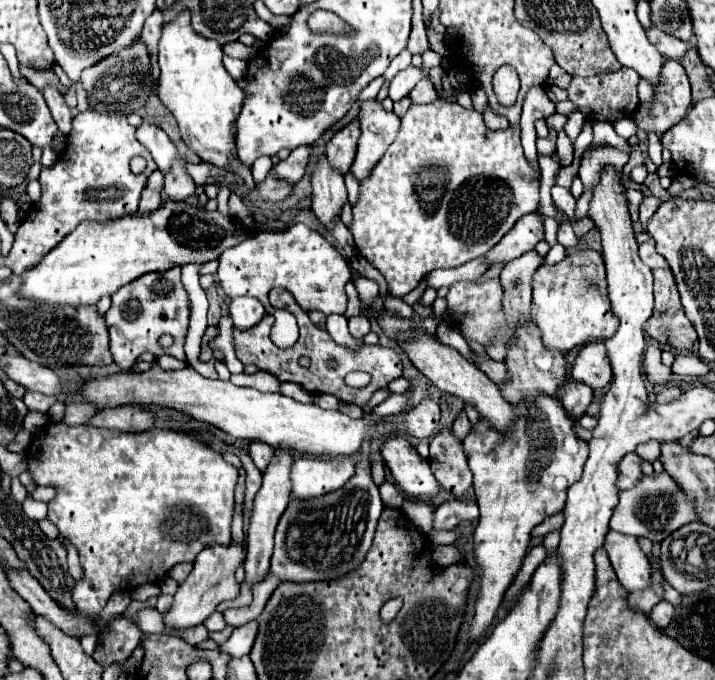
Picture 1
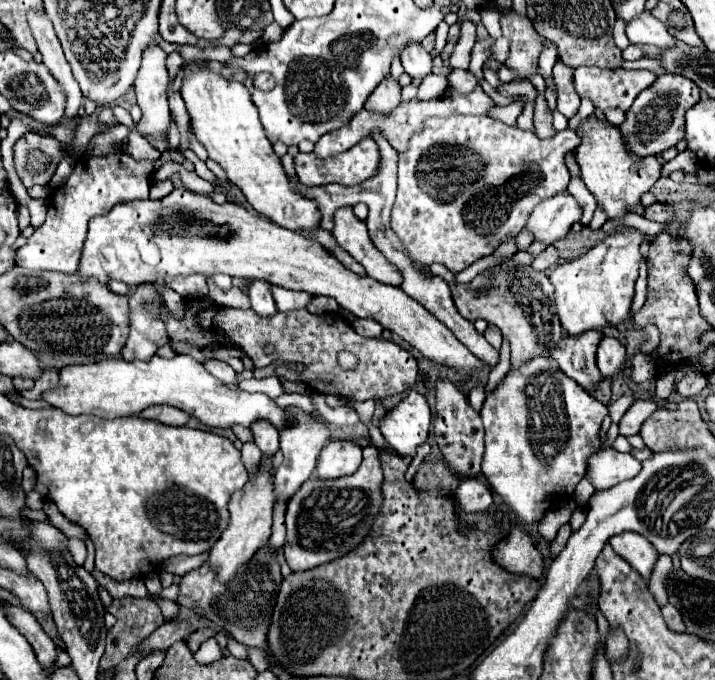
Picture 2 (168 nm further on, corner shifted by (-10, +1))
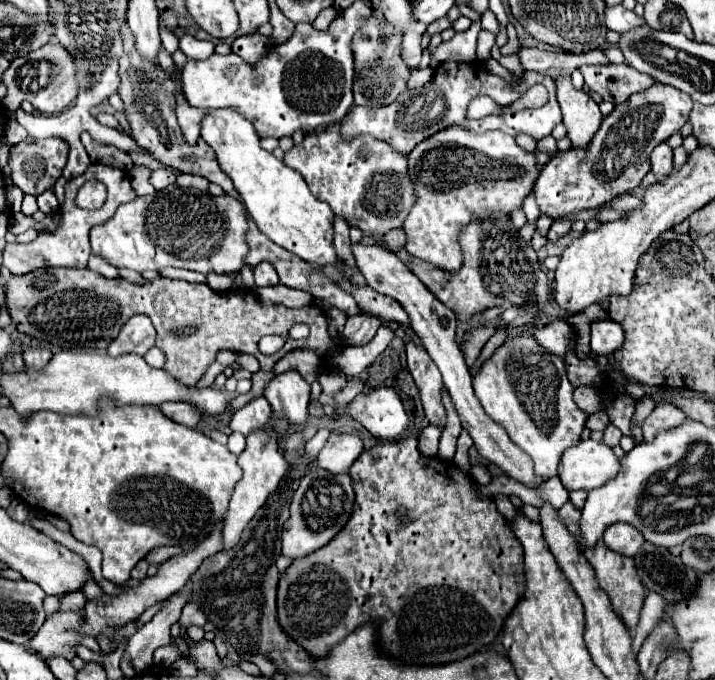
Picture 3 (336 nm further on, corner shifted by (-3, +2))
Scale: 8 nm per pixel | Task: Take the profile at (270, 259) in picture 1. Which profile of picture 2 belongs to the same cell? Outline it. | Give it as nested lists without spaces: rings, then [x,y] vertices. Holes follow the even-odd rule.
[[[272,286],[272,294],[274,294],[276,306],[278,306],[280,312],[290,312],[290,310],[306,308],[306,304],[312,298],[312,294],[306,294],[306,292],[288,292],[286,288],[280,288],[280,286]]]

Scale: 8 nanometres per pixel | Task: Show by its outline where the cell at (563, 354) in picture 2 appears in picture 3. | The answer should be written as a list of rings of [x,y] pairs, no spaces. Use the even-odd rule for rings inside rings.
[[[555,319],[549,325],[545,325],[543,329],[535,331],[535,339],[541,343],[541,347],[551,351],[553,355],[565,359],[569,345],[573,341],[573,329],[563,319]]]

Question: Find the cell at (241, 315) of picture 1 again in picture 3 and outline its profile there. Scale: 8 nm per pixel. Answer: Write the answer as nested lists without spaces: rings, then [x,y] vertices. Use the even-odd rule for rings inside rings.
[[[267,261],[259,263],[257,267],[253,267],[253,277],[255,277],[255,285],[257,287],[267,287],[267,285],[277,285],[279,283],[277,271]]]

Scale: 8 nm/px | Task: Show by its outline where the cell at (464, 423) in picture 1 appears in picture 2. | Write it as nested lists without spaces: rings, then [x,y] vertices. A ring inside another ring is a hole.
[[[480,384],[480,386],[474,386],[472,390],[470,390],[470,394],[468,394],[468,402],[470,402],[470,406],[478,412],[480,408],[482,408],[482,402],[484,402],[484,398],[486,398],[486,386],[484,384]]]

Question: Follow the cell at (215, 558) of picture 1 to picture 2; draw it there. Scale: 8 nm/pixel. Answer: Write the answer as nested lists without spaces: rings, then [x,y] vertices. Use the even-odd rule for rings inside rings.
[[[260,464],[256,474],[254,474],[254,480],[246,482],[244,488],[236,490],[232,494],[232,500],[228,504],[230,524],[222,532],[220,540],[210,550],[210,562],[216,566],[220,582],[228,582],[232,578],[232,574],[236,574],[238,566],[246,564],[254,556],[254,552],[264,542],[268,542],[270,528],[272,528],[272,506],[274,506],[274,500],[276,500],[276,496],[274,496],[274,476],[272,476],[272,472],[268,468],[264,468]]]

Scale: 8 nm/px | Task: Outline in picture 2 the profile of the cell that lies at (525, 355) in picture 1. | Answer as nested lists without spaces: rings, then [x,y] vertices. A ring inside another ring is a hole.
[[[504,258],[494,268],[486,270],[494,274],[488,284],[470,288],[470,284],[455,284],[454,275],[442,264],[432,264],[430,271],[450,285],[460,316],[470,322],[484,318],[502,330],[504,338],[508,338],[512,346],[512,368],[522,366],[534,356],[550,356],[550,350],[560,342],[562,326],[556,314],[554,286],[548,280],[546,272],[536,272],[532,266],[516,266],[512,258]]]

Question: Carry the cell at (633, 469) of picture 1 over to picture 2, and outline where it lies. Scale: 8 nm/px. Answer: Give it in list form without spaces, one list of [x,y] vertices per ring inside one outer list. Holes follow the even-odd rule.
[[[600,448],[592,458],[588,458],[588,478],[594,488],[606,490],[618,482],[630,480],[640,472],[640,462],[630,454],[620,454],[614,448]]]

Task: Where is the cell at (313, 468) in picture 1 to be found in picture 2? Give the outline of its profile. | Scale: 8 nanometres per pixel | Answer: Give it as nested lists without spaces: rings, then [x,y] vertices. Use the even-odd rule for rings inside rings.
[[[336,440],[328,442],[320,456],[314,470],[318,478],[340,478],[354,474],[362,462],[362,446],[350,440]]]

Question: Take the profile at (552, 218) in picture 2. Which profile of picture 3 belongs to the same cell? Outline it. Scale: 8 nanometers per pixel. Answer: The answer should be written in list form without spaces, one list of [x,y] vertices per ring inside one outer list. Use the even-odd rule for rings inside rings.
[[[655,83],[653,87],[631,95],[625,103],[615,105],[613,113],[603,119],[603,125],[585,151],[569,149],[547,161],[533,187],[541,213],[557,221],[571,213],[609,203],[613,197],[635,189],[649,171],[651,151],[687,123],[691,107],[693,99],[689,99],[689,95],[675,87],[665,87],[663,83]]]

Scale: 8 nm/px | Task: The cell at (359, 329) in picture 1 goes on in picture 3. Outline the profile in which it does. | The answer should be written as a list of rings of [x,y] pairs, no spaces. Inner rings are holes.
[[[363,313],[353,315],[345,323],[345,331],[343,331],[345,343],[347,345],[367,345],[375,337],[379,327],[381,327],[381,321],[377,317],[363,315]]]

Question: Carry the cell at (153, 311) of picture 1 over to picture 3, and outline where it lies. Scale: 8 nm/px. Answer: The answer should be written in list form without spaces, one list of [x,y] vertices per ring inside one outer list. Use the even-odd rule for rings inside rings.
[[[135,317],[121,327],[121,333],[117,335],[117,339],[113,339],[107,353],[111,357],[125,353],[145,355],[153,345],[155,345],[155,329],[149,327],[149,321],[145,317]]]

